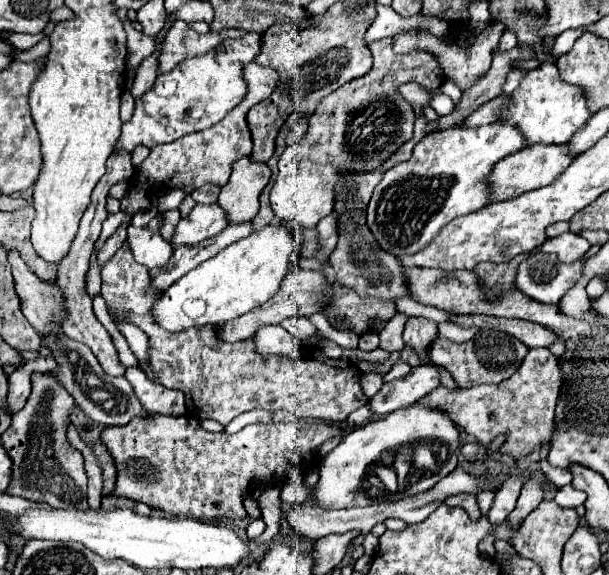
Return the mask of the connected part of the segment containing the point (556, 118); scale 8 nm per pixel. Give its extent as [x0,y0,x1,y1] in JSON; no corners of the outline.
[500,62,590,146]

